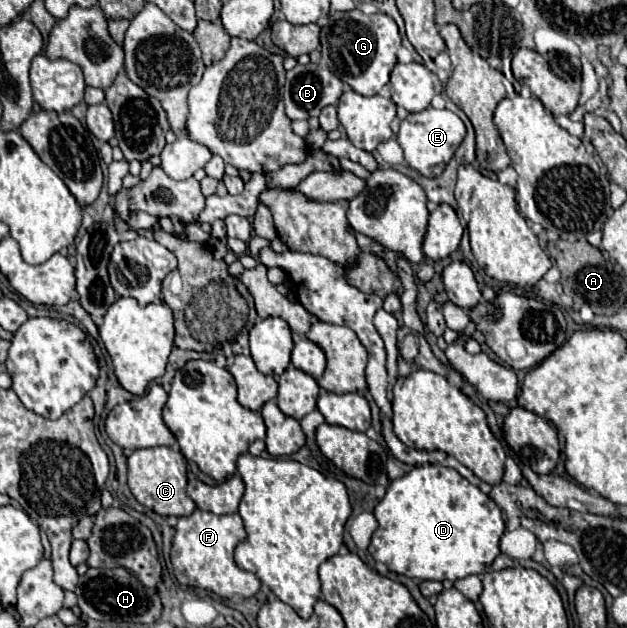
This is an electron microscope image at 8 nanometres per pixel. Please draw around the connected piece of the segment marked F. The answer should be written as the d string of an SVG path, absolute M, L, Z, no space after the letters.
M196 509L188 517L180 517L176 525L176 535L172 543L172 567L180 585L198 587L212 591L224 599L240 595L244 599L254 597L260 591L260 581L254 573L242 571L234 563L234 549L238 543L246 541L246 529L238 513L234 515L214 515Z

